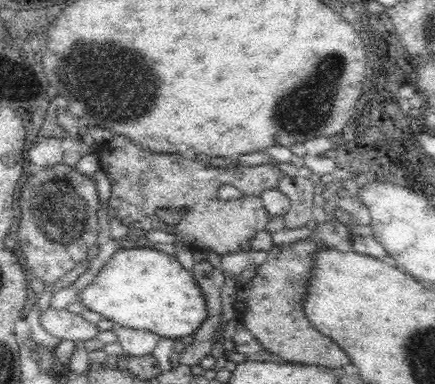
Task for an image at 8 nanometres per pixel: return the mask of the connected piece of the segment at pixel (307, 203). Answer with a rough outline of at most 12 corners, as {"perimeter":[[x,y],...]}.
{"perimeter":[[282,172],[277,189],[288,196],[284,227],[313,221],[314,182]]}

